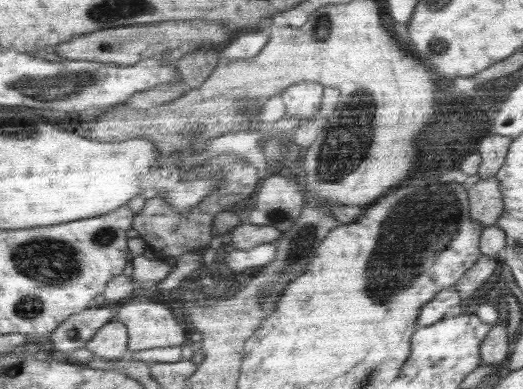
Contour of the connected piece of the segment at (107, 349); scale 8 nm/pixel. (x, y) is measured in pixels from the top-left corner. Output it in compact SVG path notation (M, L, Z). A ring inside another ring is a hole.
M113 318L101 326L85 348L106 360L124 359L129 352L129 330L121 321Z

